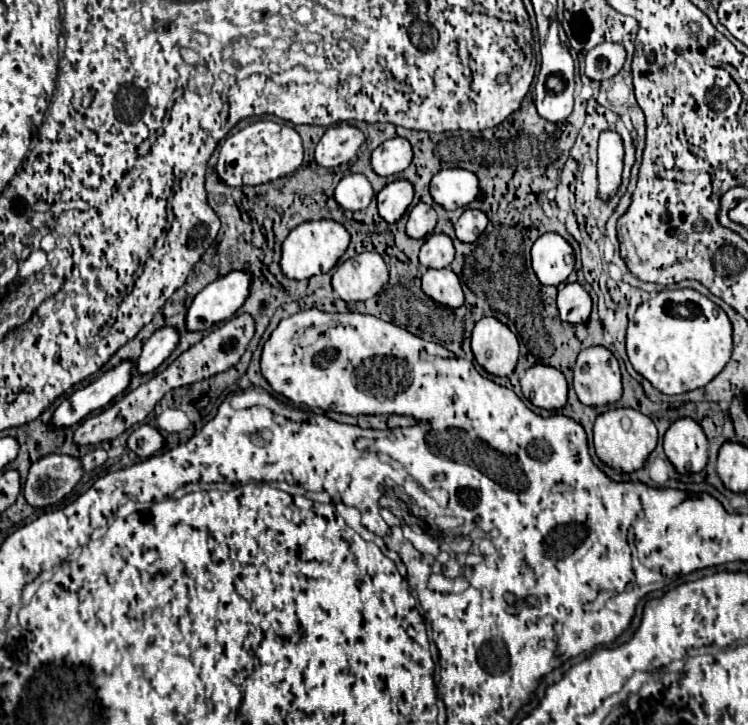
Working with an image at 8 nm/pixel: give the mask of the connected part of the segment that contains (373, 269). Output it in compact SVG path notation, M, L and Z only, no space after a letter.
M362 252L342 262L332 274L332 288L344 302L368 300L388 282L388 268L378 252Z

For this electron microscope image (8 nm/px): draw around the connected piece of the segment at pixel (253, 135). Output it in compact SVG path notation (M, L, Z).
M260 120L224 140L224 144L220 146L216 172L220 180L232 188L258 186L294 174L302 166L302 156L304 156L302 140L292 126Z

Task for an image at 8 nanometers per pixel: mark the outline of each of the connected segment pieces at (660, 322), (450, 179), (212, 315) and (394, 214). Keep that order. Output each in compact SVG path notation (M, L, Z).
M662 290L640 304L626 332L632 368L664 394L684 394L706 386L730 360L732 324L726 312L696 290Z
M462 168L440 170L430 182L430 194L436 204L456 210L470 204L478 194L478 178Z
M230 272L200 290L186 314L186 330L202 332L232 318L248 298L250 278L244 272Z
M396 180L388 186L384 186L376 200L378 200L378 214L388 222L394 224L402 218L402 214L408 210L414 198L414 188L408 180Z

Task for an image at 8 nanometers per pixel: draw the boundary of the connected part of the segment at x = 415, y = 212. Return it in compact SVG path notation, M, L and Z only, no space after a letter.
M416 204L410 214L408 214L408 224L406 224L406 234L410 238L426 238L436 226L436 212L428 204Z

